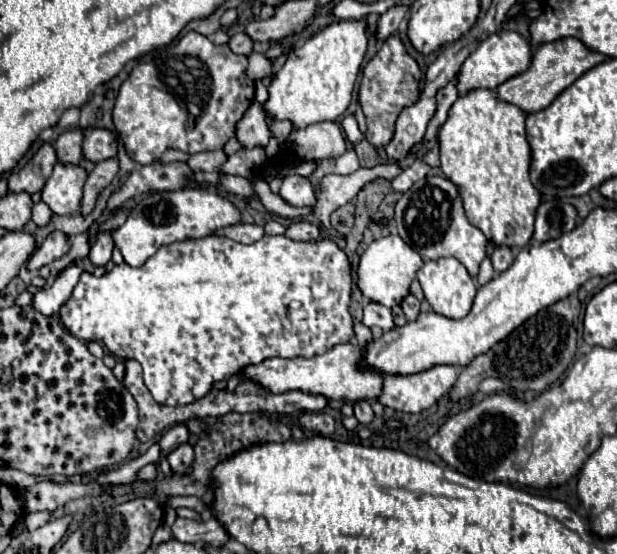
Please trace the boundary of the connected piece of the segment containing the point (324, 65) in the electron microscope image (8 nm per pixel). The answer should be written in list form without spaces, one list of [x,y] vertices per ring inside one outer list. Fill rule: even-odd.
[[[363,19],[331,23],[325,29],[321,29],[319,33],[315,33],[309,41],[305,41],[301,47],[297,47],[287,57],[285,65],[277,71],[273,83],[267,87],[269,89],[269,99],[265,103],[265,109],[269,113],[267,121],[271,121],[271,117],[289,119],[289,121],[293,121],[295,129],[303,129],[311,123],[335,121],[337,117],[341,117],[349,107],[353,85],[359,75],[365,53],[367,53],[367,23]]]

